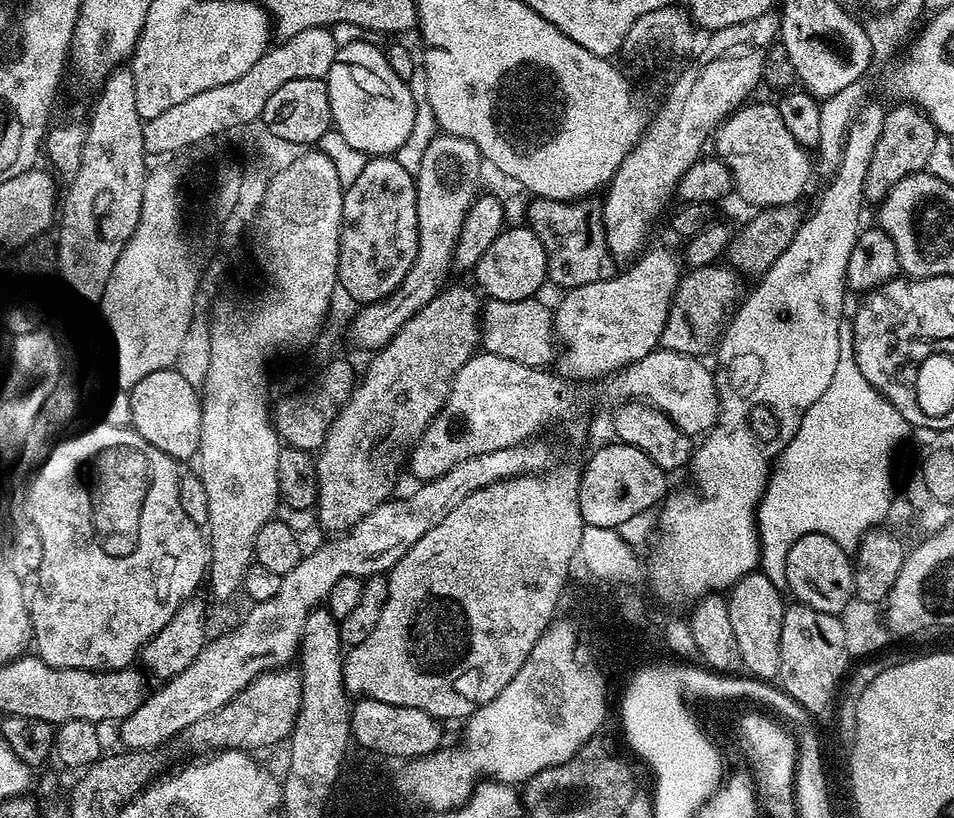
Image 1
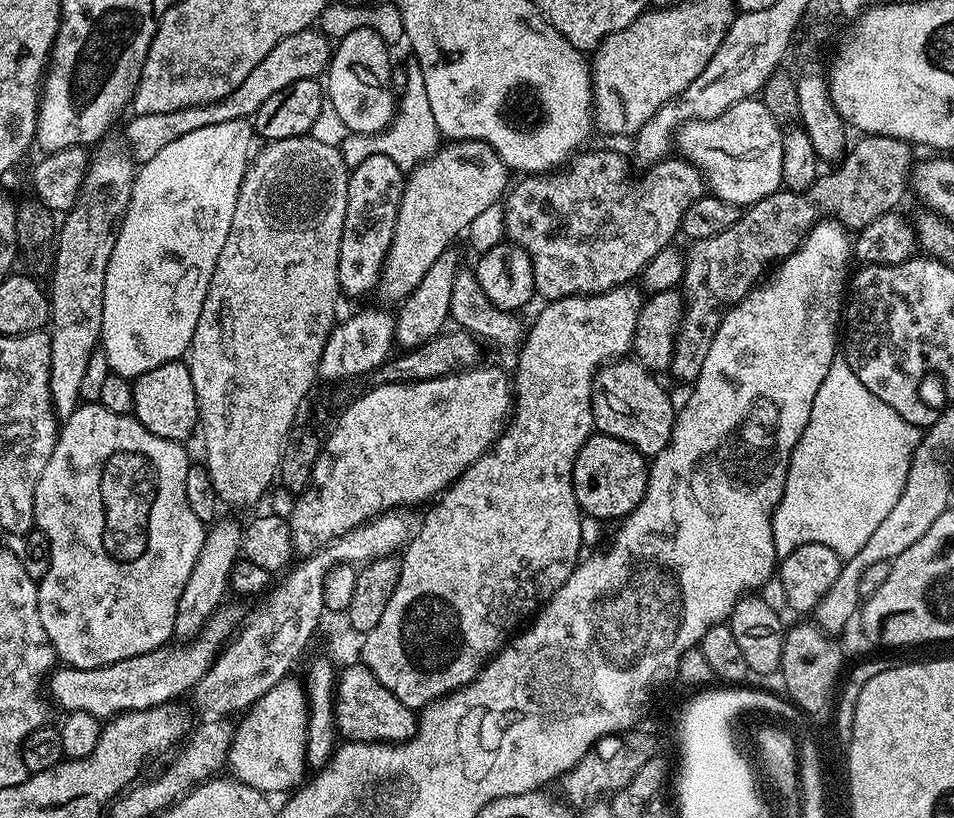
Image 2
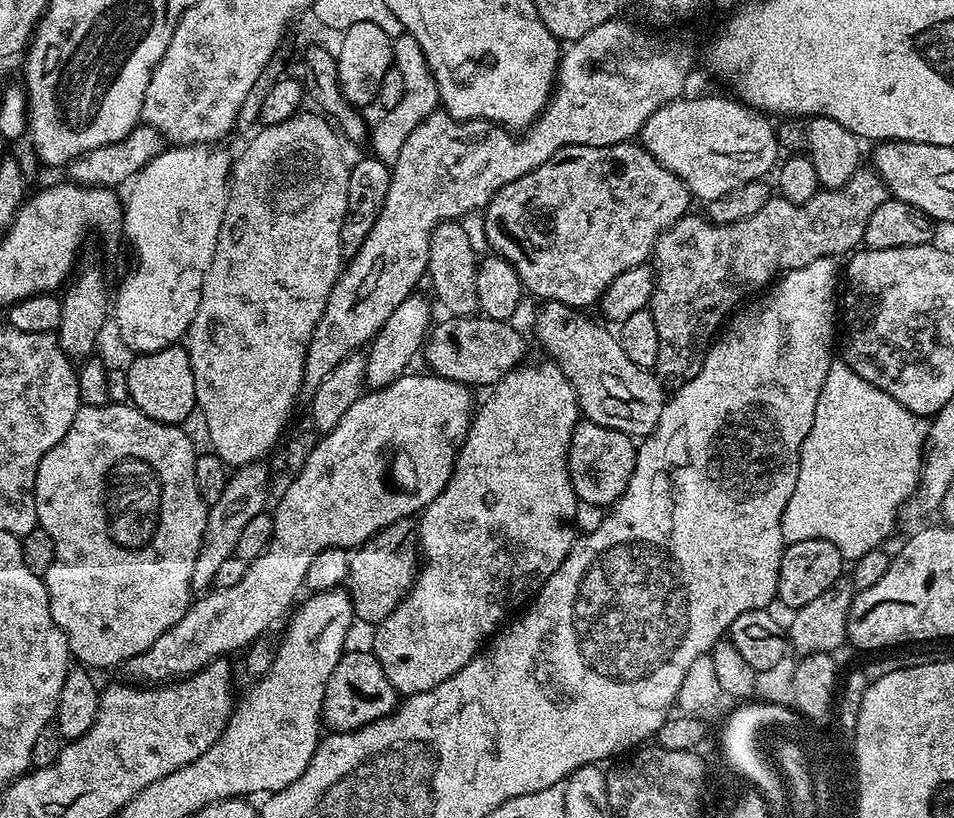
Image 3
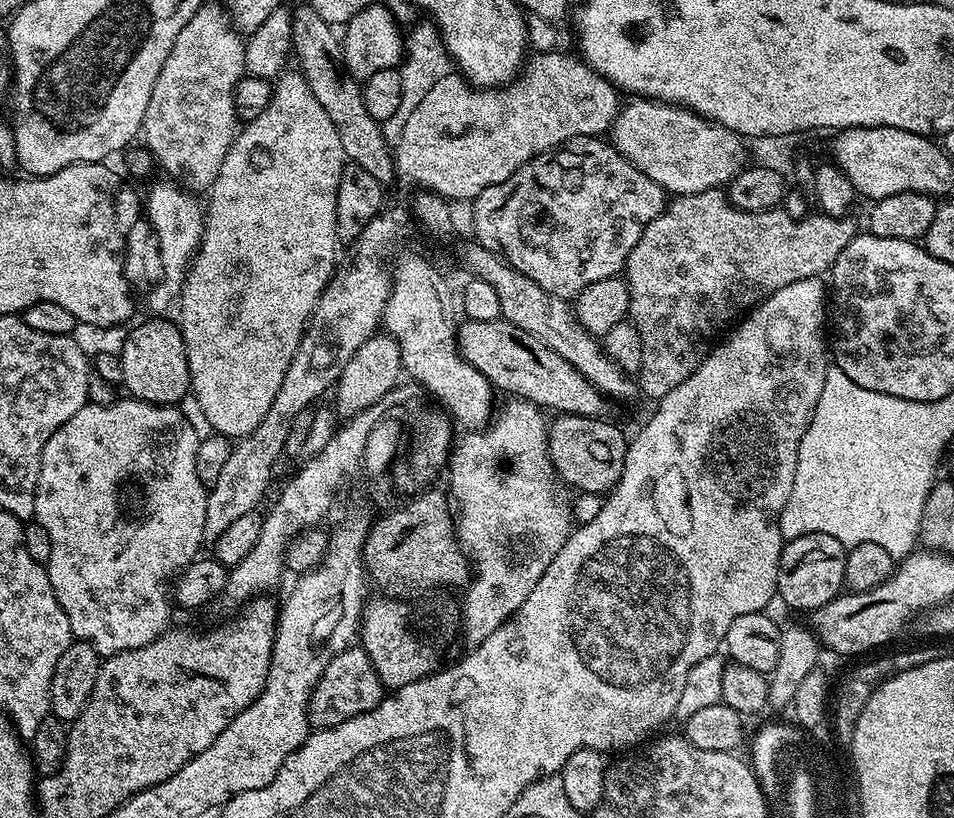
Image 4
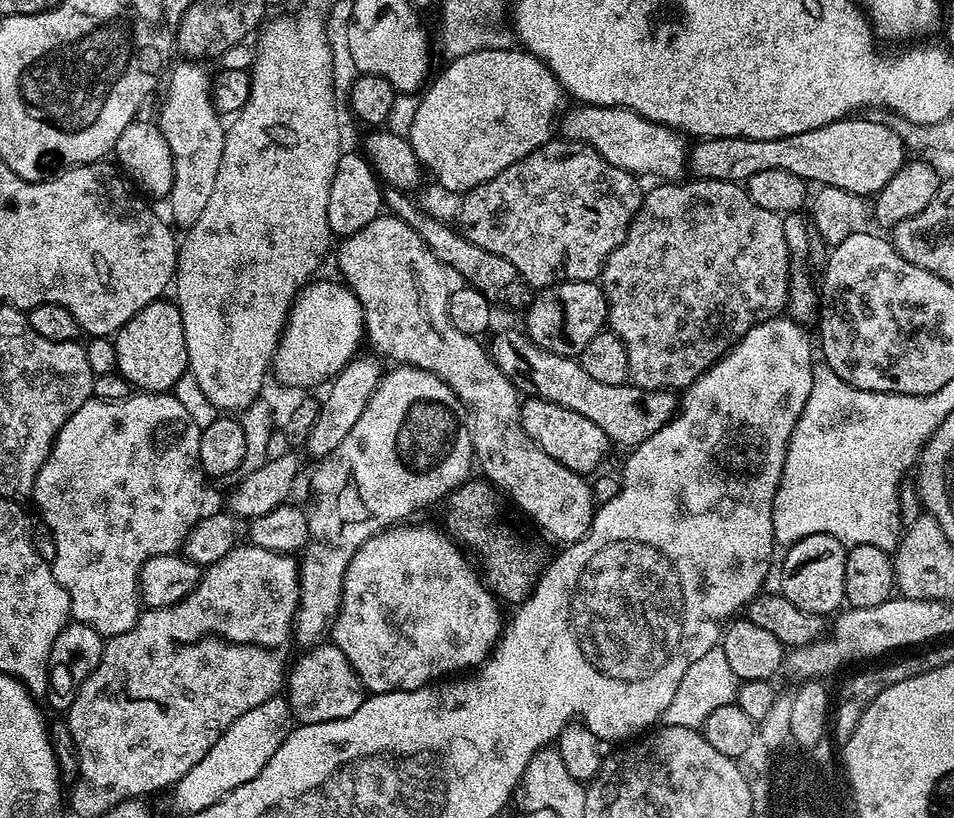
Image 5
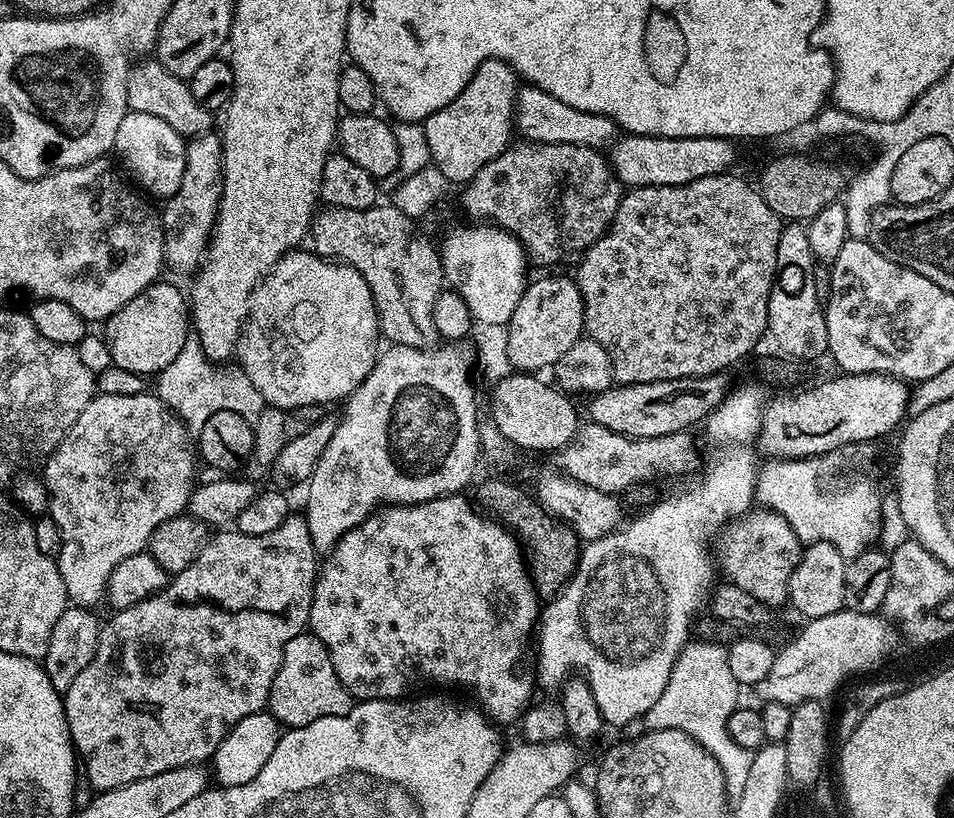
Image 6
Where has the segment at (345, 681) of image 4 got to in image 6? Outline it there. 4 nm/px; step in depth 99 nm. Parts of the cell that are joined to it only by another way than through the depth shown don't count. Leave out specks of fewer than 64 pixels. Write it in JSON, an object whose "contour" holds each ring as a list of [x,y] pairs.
{"contour":[[[308,630],[301,632],[300,635],[294,638],[290,638],[290,642],[286,642],[284,647],[282,666],[278,670],[270,690],[267,711],[271,712],[272,717],[285,729],[301,728],[310,722],[318,722],[318,718],[344,716],[353,706],[354,697],[346,690],[346,686],[342,686],[342,682],[334,670],[332,655],[328,653],[323,642]]]}

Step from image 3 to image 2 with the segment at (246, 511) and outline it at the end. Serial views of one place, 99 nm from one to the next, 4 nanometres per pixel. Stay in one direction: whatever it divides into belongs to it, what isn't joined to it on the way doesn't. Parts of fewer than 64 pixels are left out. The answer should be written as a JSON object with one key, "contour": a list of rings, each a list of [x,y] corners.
{"contour":[[[224,520],[211,525],[207,529],[204,545],[198,554],[198,562],[194,566],[194,570],[190,574],[190,578],[186,582],[186,586],[182,590],[182,598],[178,598],[178,610],[174,618],[174,636],[177,641],[187,642],[194,636],[198,636],[200,631],[212,621],[215,612],[221,611],[224,595],[229,595],[230,581],[232,578],[232,567],[236,565],[236,561],[242,556],[242,541],[244,539],[244,528],[236,520]]]}

